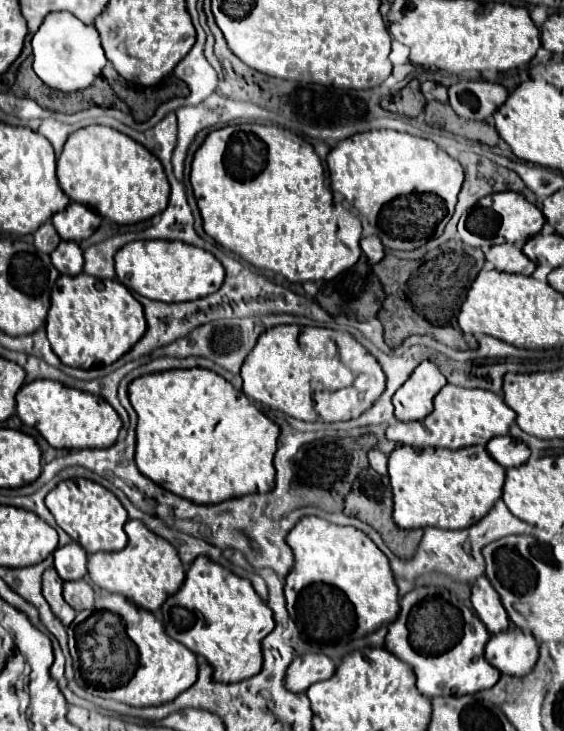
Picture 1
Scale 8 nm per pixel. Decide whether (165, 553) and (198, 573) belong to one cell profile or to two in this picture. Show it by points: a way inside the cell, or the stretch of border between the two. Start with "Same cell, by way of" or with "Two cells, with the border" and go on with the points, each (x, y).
Two cells, with the border (162, 621), (160, 609), (168, 597), (171, 597), (180, 590), (186, 578), (186, 571)

